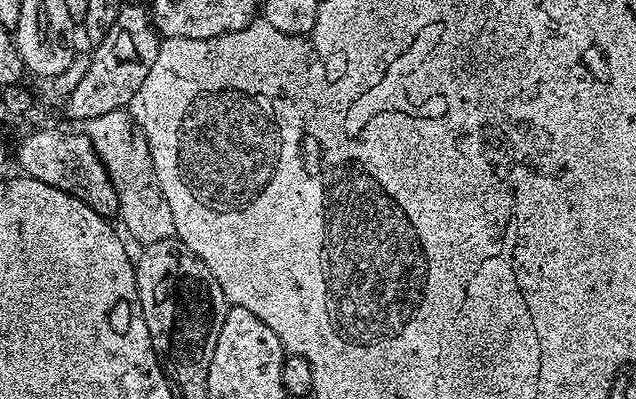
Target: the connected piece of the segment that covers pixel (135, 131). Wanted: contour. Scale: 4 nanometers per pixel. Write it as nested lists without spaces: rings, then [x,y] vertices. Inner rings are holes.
[[[121,109],[114,113],[102,113],[102,117],[87,120],[86,134],[100,154],[112,182],[116,185],[116,192],[120,195],[120,210],[118,219],[124,222],[128,230],[127,238],[139,245],[157,243],[163,239],[173,238],[174,217],[170,213],[170,204],[158,185],[158,177],[154,173],[154,165],[150,157],[148,143],[144,139],[143,130],[132,124],[127,110]]]

